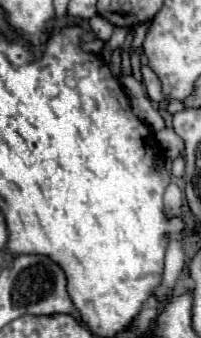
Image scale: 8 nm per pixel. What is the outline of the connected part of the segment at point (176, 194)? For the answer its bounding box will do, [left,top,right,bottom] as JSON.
[163,183,183,215]

